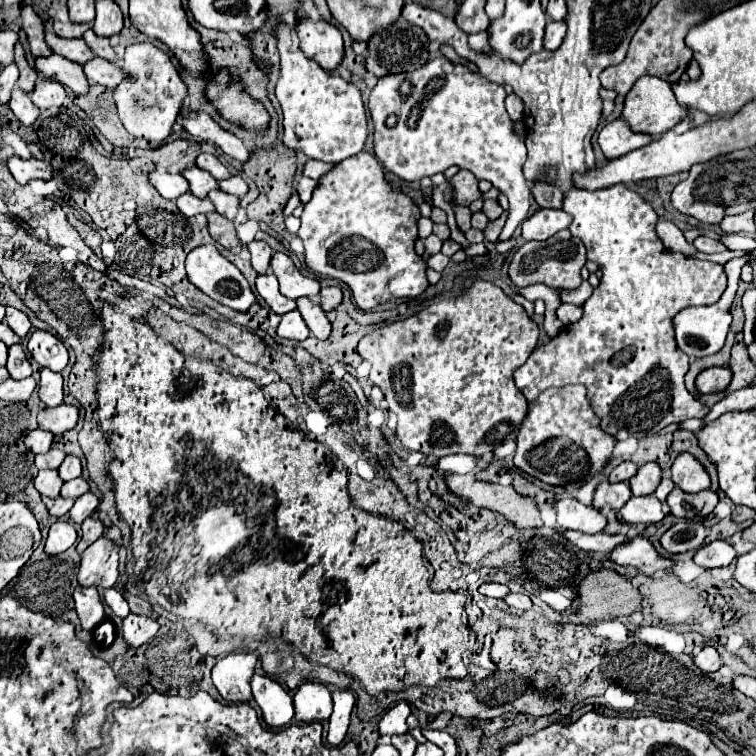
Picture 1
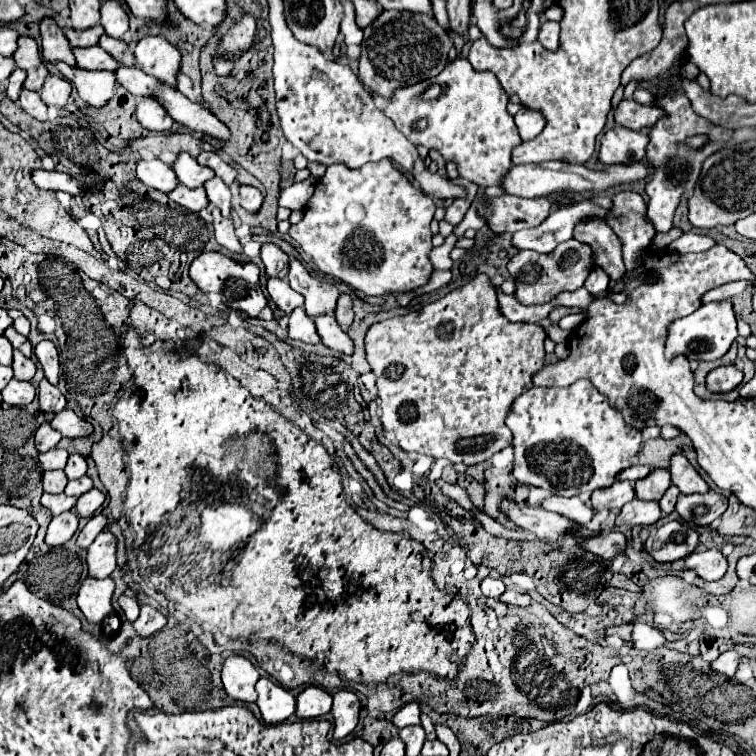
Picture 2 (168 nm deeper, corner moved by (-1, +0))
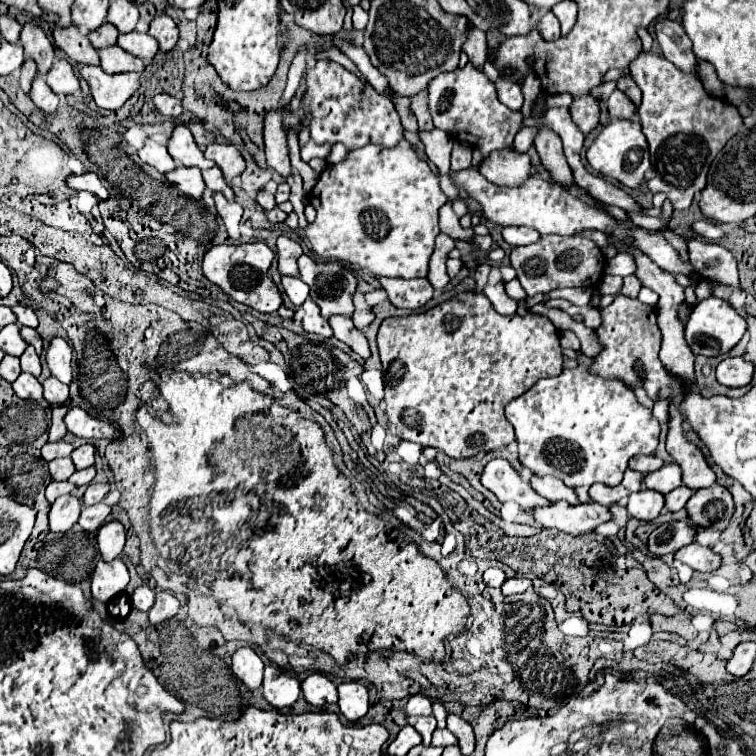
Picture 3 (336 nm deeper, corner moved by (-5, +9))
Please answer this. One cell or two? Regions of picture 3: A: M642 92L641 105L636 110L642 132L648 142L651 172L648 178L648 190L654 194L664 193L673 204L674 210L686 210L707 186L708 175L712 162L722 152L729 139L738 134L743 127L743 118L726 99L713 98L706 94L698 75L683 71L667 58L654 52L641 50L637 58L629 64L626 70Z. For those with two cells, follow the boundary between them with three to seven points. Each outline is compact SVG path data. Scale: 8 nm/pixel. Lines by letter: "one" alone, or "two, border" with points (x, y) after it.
A: one

